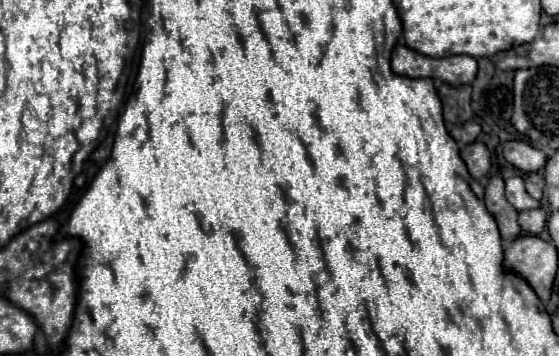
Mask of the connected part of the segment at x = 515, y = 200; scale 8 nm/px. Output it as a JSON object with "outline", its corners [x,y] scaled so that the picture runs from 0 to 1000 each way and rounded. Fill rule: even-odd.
{"outline":[[[928,492],[903,503],[903,548],[907,548],[907,565],[911,565],[918,581],[928,581],[925,593],[932,593],[932,581],[943,581],[943,587],[968,581],[964,565],[950,559],[950,553],[943,548],[939,520],[936,520],[936,503],[932,503]]]}

